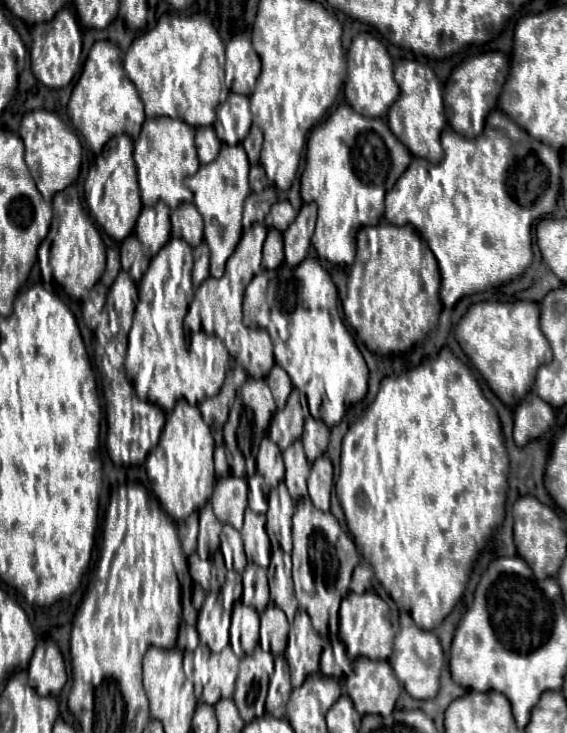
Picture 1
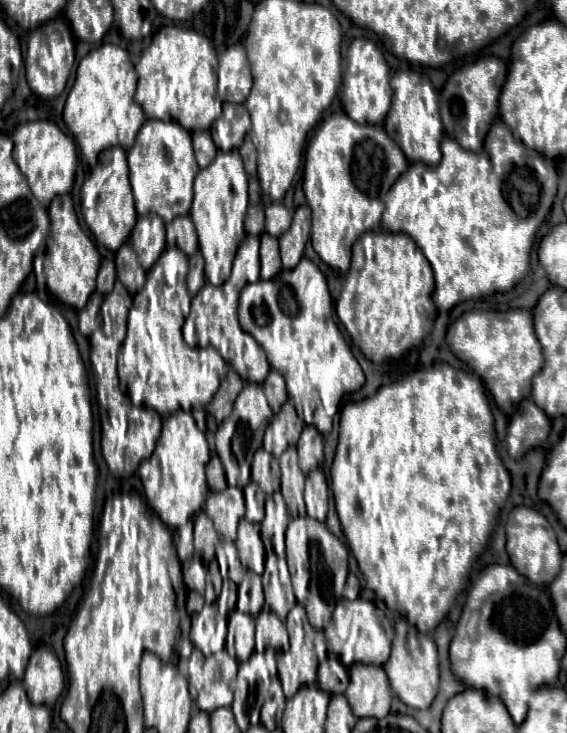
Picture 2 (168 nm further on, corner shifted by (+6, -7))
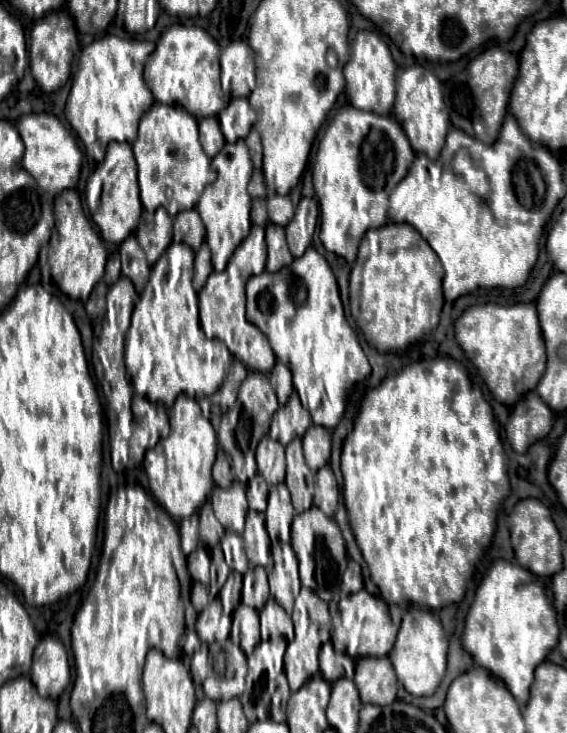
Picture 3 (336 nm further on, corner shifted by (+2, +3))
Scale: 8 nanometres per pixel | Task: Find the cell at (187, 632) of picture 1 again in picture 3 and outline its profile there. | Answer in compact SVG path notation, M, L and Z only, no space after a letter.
M187 629L183 641L182 651L185 655L192 656L193 653L200 648L201 642L195 630Z

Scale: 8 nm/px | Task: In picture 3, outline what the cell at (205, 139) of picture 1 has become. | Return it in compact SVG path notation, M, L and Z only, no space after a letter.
M212 116L212 118L204 118L198 122L200 124L200 144L206 152L208 158L216 156L216 152L220 152L220 148L226 144L222 132L220 132L220 124L218 124L218 118Z

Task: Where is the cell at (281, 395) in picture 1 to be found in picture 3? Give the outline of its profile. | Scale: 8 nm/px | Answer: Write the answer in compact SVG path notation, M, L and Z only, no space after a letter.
M276 362L274 370L270 372L270 382L272 382L272 388L276 388L280 406L284 406L288 402L288 396L292 394L292 376L288 366L284 366L282 362Z

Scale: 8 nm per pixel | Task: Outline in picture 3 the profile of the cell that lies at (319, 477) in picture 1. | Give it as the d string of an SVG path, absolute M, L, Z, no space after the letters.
M324 466L316 472L316 488L314 488L314 506L318 506L326 516L334 516L338 506L338 484L330 470Z

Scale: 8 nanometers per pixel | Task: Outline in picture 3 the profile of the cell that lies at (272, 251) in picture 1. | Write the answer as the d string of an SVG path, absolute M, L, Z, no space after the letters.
M270 222L266 226L266 244L268 244L268 262L266 262L268 272L278 272L280 268L284 268L284 264L292 264L294 256L288 252L284 228Z

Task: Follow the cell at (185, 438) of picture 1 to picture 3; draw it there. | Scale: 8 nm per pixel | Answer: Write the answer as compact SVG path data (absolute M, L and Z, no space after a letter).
M180 394L169 410L170 434L148 450L143 468L149 480L149 489L158 504L174 518L186 518L196 512L214 488L212 464L216 458L216 434L212 424L202 416L200 406Z

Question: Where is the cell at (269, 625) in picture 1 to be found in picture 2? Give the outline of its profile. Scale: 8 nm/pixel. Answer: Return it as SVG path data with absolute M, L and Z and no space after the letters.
M264 608L255 620L255 651L262 653L266 648L289 650L289 636L286 626L272 614L270 608Z

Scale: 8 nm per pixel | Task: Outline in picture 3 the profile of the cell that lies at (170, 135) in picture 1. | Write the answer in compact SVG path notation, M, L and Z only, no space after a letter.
M154 104L140 120L138 138L132 144L137 163L140 200L144 210L154 212L164 206L170 216L184 208L194 208L202 190L216 180L210 158L198 142L198 122L180 106Z

